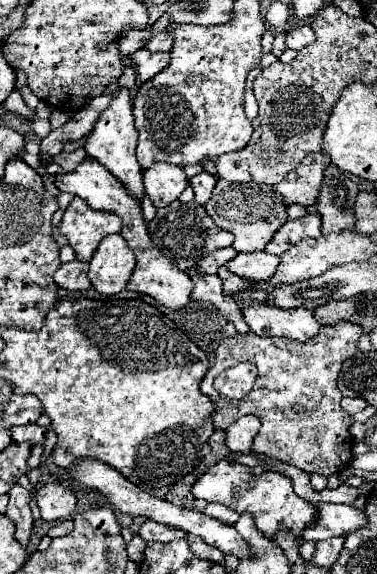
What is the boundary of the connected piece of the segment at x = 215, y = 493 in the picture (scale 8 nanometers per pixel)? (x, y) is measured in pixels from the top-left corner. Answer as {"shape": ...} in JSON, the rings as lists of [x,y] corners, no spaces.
{"shape":[[[219,461],[213,465],[207,473],[203,473],[197,483],[193,485],[193,497],[195,499],[205,499],[209,503],[221,503],[237,513],[253,513],[255,525],[263,535],[275,537],[279,531],[291,531],[301,539],[303,529],[315,523],[317,519],[317,509],[313,503],[303,501],[295,491],[293,483],[289,477],[281,473],[267,471],[263,475],[253,475],[253,471],[241,463],[229,463],[229,461]]]}

